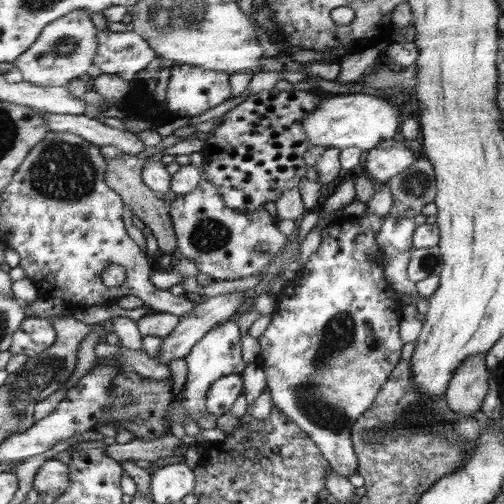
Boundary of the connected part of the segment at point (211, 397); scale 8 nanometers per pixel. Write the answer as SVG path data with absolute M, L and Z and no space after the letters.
M231 374L218 379L207 395L207 411L210 415L226 414L244 393L242 374Z

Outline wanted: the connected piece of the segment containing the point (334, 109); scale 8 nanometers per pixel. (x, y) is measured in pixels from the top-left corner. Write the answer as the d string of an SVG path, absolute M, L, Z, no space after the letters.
M363 89L361 93L326 94L316 111L304 119L303 130L312 145L340 151L356 146L362 151L370 151L381 142L396 136L400 128L400 114L400 106L388 102L388 98L375 91Z

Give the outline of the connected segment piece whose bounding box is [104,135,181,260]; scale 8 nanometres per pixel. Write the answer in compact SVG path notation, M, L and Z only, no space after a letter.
M174 135L162 137L162 142L159 146L148 148L146 147L146 152L142 154L136 154L136 156L130 156L128 154L119 154L118 157L107 160L107 184L123 198L124 203L128 204L132 209L134 215L138 216L145 226L148 226L158 242L158 249L161 255L170 255L176 260L179 256L176 253L176 235L173 229L173 222L171 216L169 215L169 205L168 202L162 200L160 196L150 190L148 186L145 186L142 181L142 170L146 159L154 155L155 153L161 153L164 149L172 147L181 139L176 138Z

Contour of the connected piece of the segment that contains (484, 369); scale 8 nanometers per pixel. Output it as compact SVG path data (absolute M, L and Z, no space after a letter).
M480 353L464 359L450 380L444 398L457 413L470 416L481 410L491 377L491 370L485 363L486 355Z

